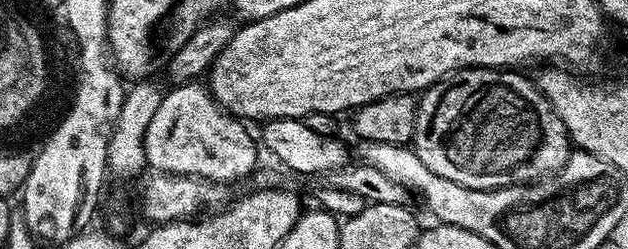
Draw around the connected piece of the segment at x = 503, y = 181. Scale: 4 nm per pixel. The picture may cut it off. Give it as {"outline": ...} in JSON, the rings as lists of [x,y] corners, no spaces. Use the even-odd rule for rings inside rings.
{"outline":[[[460,68],[457,72],[450,72],[448,76],[444,76],[437,83],[420,93],[417,100],[417,117],[415,118],[411,147],[423,162],[423,166],[427,166],[427,170],[439,174],[439,178],[447,178],[459,186],[467,186],[484,192],[492,188],[528,186],[542,178],[552,176],[554,172],[563,167],[571,151],[571,141],[565,131],[563,122],[554,114],[548,98],[542,94],[536,83],[532,79],[528,80],[527,77],[521,75],[525,74],[517,70],[502,70],[500,68]]]}

